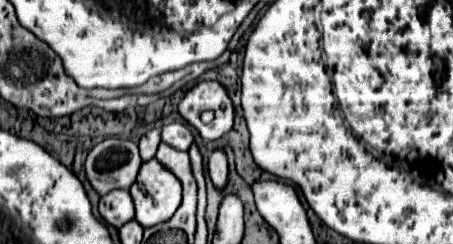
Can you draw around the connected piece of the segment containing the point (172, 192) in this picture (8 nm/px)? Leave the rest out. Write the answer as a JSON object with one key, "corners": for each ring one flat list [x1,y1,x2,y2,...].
{"corners":[[156,158,142,164,136,182,130,188,136,208,136,222,142,228,162,224,174,216,180,206,180,180]]}

